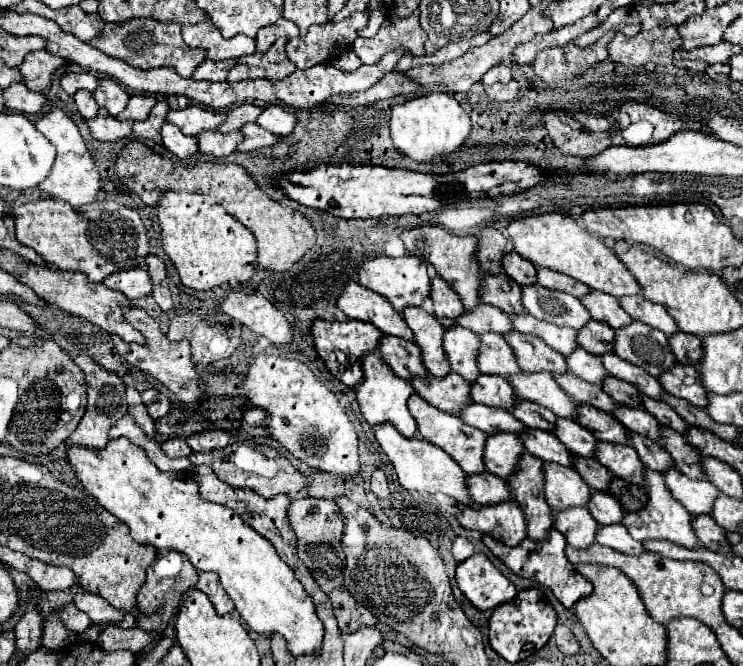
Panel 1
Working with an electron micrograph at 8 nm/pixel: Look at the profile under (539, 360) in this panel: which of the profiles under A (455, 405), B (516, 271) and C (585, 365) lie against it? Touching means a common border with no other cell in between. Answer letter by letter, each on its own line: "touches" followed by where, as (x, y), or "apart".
A: apart
B: apart
C: touches (566, 364)

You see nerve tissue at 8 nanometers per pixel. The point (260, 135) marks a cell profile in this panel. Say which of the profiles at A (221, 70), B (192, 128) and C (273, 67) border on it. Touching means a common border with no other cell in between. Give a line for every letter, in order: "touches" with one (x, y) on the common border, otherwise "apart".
A: apart
B: apart
C: apart

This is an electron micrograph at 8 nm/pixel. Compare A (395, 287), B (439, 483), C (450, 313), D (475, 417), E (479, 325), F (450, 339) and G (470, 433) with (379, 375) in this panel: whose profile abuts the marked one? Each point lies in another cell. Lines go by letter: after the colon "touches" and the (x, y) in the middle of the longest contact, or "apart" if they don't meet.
A: apart
B: touches (395, 428)
C: apart
D: apart
E: apart
F: apart
G: touches (411, 413)

